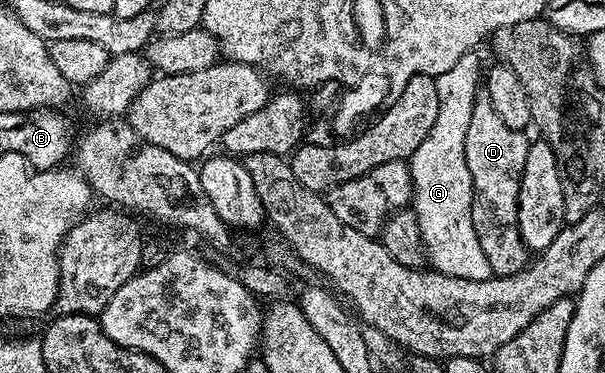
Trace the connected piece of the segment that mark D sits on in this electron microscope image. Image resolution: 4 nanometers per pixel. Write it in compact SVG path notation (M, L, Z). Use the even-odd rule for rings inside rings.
M478 96L475 111L471 111L471 127L467 127L465 158L467 171L471 171L473 188L471 223L475 227L475 235L479 235L479 247L483 247L483 255L487 255L487 263L491 263L494 275L518 273L531 257L517 226L519 183L531 144L530 138L525 136L522 130L507 127L507 123L499 119L488 96Z

